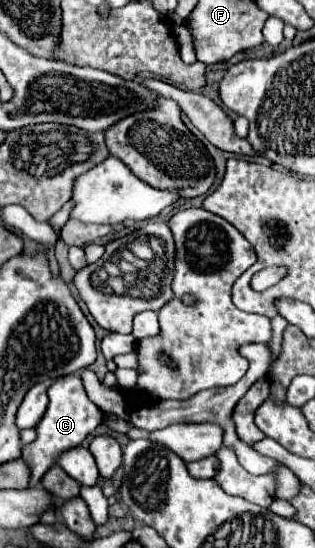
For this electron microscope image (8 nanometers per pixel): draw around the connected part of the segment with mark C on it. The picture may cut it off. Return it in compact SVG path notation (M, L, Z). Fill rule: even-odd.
M67 375L67 377L57 379L47 389L47 395L49 395L49 407L35 427L37 439L33 443L21 447L21 459L27 463L27 467L31 471L29 487L37 487L41 477L49 471L49 467L55 465L57 459L65 451L69 451L73 447L79 447L83 443L83 439L103 421L101 409L87 397L79 375Z

